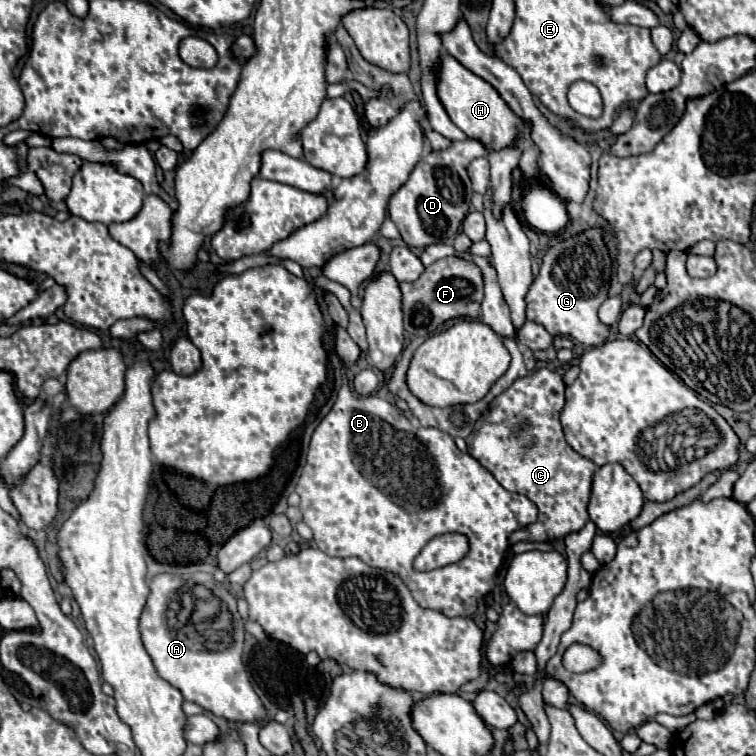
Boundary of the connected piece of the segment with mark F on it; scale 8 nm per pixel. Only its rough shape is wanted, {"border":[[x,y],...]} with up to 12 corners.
{"border":[[457,255],[401,283],[405,331],[477,319],[483,273]]}

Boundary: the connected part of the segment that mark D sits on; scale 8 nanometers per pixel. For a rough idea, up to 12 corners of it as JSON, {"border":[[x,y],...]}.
{"border":[[479,139],[427,153],[391,197],[411,247],[453,245]]}

